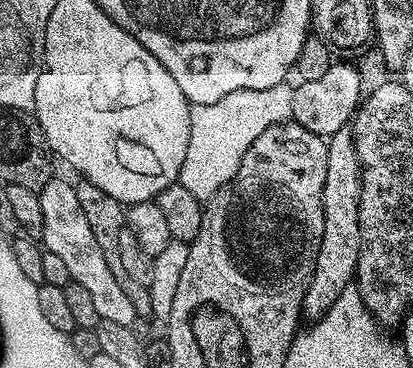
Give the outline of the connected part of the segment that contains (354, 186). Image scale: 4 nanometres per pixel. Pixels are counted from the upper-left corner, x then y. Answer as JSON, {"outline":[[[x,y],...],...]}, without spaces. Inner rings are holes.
{"outline":[[[350,126],[342,127],[336,135],[327,139],[327,164],[325,165],[325,189],[323,190],[323,212],[325,213],[325,229],[321,233],[321,249],[317,253],[313,281],[309,281],[309,289],[305,289],[303,298],[303,315],[314,321],[321,318],[327,310],[352,286],[357,257],[361,253],[361,221],[359,220],[359,198],[363,184],[363,170],[359,167],[359,158],[355,148],[355,137]]]}

